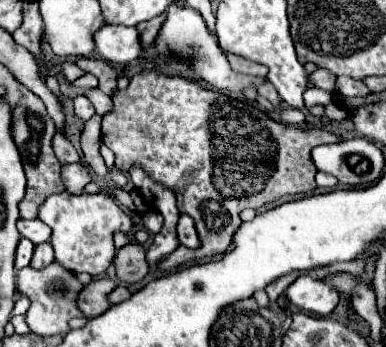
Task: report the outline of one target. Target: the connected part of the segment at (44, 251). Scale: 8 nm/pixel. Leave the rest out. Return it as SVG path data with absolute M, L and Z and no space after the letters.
M45 242L45 244L35 246L35 252L33 252L33 258L31 258L31 264L29 264L29 266L35 268L35 270L43 270L43 268L49 266L53 260L55 260L55 258L53 258L53 248L51 248L49 242Z

